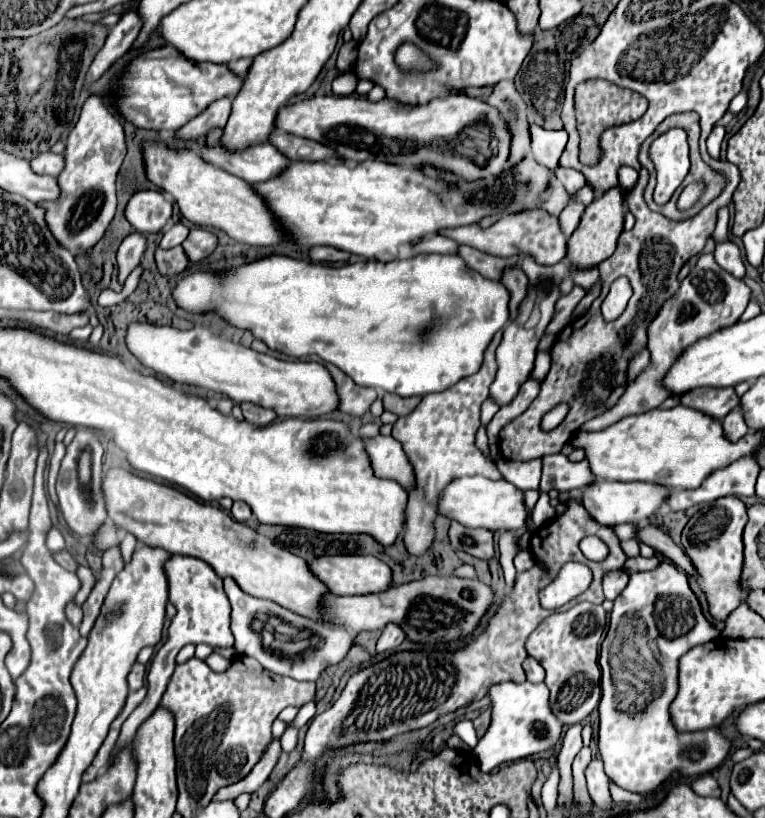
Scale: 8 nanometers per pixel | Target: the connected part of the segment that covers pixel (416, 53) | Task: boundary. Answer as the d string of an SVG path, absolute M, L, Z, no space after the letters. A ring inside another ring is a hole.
M403 42L397 48L397 52L395 52L395 64L401 70L405 70L405 72L411 72L411 70L429 72L431 68L435 68L433 60L421 48L417 48L413 42Z

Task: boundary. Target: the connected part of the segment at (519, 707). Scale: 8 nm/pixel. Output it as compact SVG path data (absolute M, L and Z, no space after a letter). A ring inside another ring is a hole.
M503 682L489 688L487 696L493 706L493 720L475 748L475 756L483 772L491 772L505 762L513 762L537 752L553 748L561 738L561 724L549 708L549 688L533 682L511 684Z

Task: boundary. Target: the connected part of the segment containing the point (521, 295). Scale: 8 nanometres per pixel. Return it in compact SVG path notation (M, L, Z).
M511 268L503 276L503 284L507 286L509 296L511 296L509 298L509 314L511 314L511 320L515 320L515 316L519 312L519 306L527 296L529 280L527 280L527 276L525 276L525 272L521 268Z

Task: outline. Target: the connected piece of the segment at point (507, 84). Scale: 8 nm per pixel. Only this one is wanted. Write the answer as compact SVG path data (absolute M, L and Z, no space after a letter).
M503 80L503 82L495 84L493 94L487 96L485 100L493 108L497 108L499 114L509 124L507 128L511 132L511 150L509 150L507 168L513 168L515 164L519 164L527 156L529 142L531 142L529 120L525 116L525 106L521 102L521 96L517 94L511 80Z

